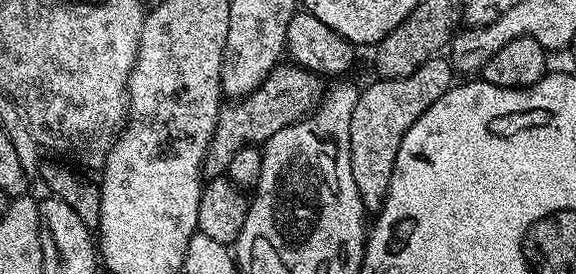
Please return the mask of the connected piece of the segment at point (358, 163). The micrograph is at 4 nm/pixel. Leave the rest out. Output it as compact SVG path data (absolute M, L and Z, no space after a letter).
M437 57L426 61L426 65L410 73L410 77L377 78L375 82L360 91L350 117L350 165L354 173L354 185L358 185L360 199L368 213L379 212L386 201L402 137L406 137L410 125L414 125L414 121L418 121L418 117L422 117L422 113L430 109L430 105L434 105L442 93L454 86L454 72L447 58Z

